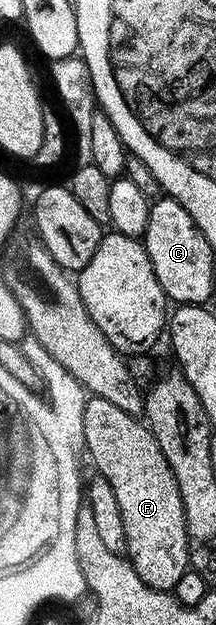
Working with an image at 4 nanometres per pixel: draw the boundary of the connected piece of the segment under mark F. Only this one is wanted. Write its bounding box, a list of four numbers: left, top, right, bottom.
[84,397,189,591]

